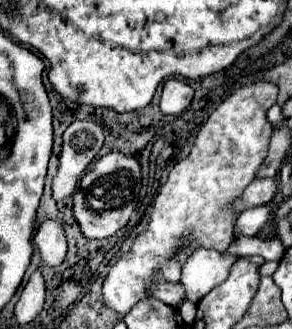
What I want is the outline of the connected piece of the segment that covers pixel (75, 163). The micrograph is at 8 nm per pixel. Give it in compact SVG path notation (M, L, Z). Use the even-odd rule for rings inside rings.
M76 120L64 132L60 168L54 178L54 200L62 202L78 190L78 180L86 174L104 144L104 132L96 122Z

